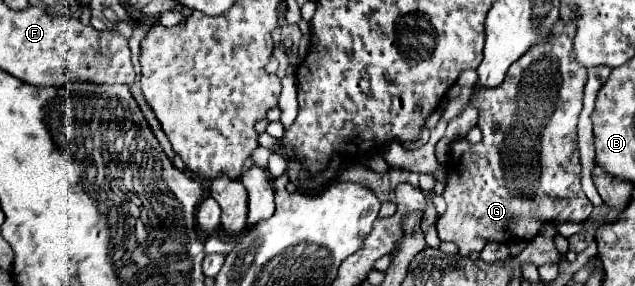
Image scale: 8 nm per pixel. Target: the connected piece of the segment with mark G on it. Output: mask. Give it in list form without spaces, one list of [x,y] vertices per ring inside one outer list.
[[[556,22],[552,38],[530,48],[518,58],[506,72],[506,78],[496,88],[478,88],[472,94],[472,104],[480,110],[478,128],[482,130],[482,142],[470,144],[456,140],[450,144],[448,156],[448,182],[446,182],[446,212],[438,218],[436,230],[442,242],[454,242],[460,256],[482,252],[490,242],[512,244],[514,240],[532,240],[540,228],[542,218],[536,214],[544,210],[544,204],[554,202],[554,220],[582,222],[592,212],[590,200],[580,188],[580,164],[576,148],[576,124],[582,112],[582,94],[586,70],[572,56],[572,36],[576,28],[572,24]]]

